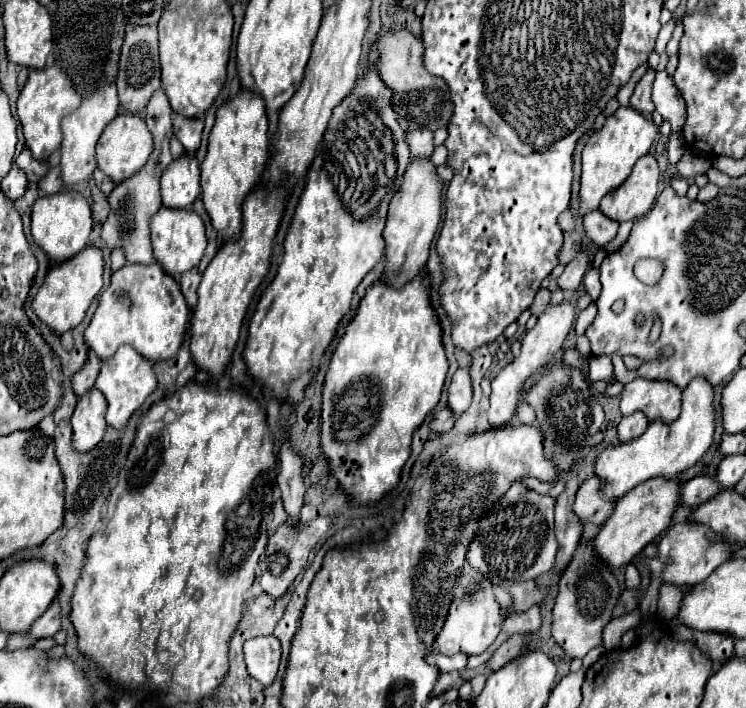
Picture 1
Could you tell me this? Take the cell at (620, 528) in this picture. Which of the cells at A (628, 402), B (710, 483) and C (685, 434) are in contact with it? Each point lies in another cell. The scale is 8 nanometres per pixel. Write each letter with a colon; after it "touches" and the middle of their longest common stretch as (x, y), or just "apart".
A: apart
B: touches (679, 492)
C: touches (645, 482)

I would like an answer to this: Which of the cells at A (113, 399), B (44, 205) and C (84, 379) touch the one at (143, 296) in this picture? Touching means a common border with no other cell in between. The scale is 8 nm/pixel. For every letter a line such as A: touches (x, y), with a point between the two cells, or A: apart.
A: touches (135, 351)
B: apart
C: touches (96, 354)

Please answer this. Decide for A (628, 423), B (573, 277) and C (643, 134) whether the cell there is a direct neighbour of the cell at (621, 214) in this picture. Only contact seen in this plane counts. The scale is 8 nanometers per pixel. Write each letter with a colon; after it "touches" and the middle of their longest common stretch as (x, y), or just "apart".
A: apart
B: apart
C: touches (623, 180)

